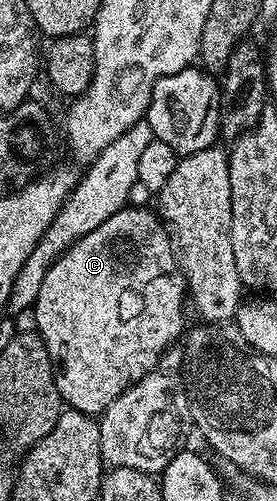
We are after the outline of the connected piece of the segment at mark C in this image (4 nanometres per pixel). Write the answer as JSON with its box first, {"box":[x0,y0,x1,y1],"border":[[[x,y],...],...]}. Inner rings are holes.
{"box":[33,207,188,415],"border":[[[127,207],[116,211],[112,219],[104,219],[96,231],[88,231],[80,240],[75,241],[61,257],[56,259],[56,263],[50,265],[48,275],[44,275],[44,284],[40,286],[40,295],[36,299],[33,311],[35,313],[37,332],[44,339],[44,343],[50,352],[50,358],[54,360],[56,372],[56,387],[60,391],[63,402],[69,408],[89,413],[91,415],[101,415],[106,408],[113,403],[122,392],[128,391],[138,380],[143,379],[149,373],[155,372],[159,368],[158,360],[162,357],[162,352],[181,338],[184,333],[182,329],[182,308],[188,305],[188,278],[180,264],[179,254],[172,240],[172,234],[165,224],[160,220],[157,212],[146,207]]]}

